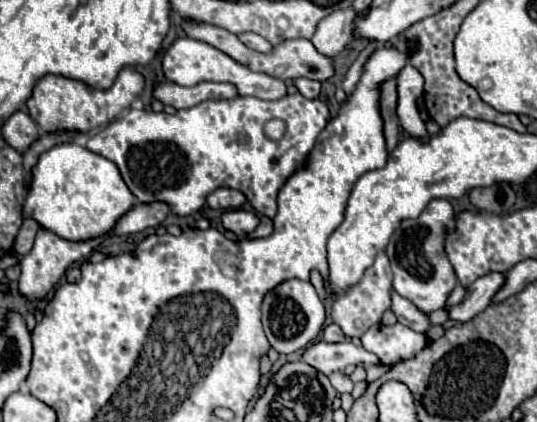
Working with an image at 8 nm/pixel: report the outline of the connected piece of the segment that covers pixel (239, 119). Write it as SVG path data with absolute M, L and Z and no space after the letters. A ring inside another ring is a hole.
M300 93L286 95L278 101L262 101L256 97L202 101L190 109L180 109L174 115L168 115L164 111L154 113L148 109L130 109L112 123L96 129L88 137L86 147L92 153L98 153L116 163L124 183L138 199L138 203L160 201L166 203L174 215L186 217L204 207L208 193L220 187L230 187L242 191L258 213L272 219L276 215L276 195L280 187L294 171L298 171L306 163L310 151L314 149L318 133L328 123L328 117L330 111L320 99L306 99ZM270 119L282 119L286 123L286 133L278 141L272 141L264 135L264 123Z

